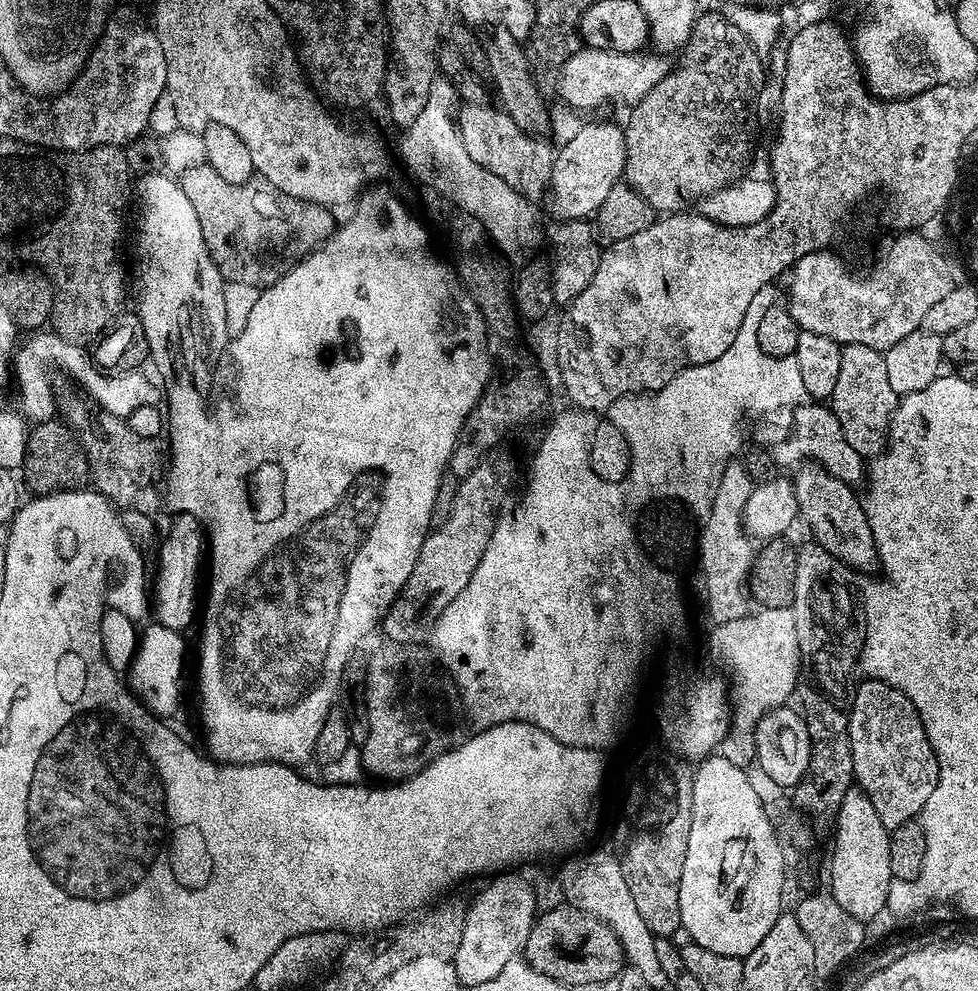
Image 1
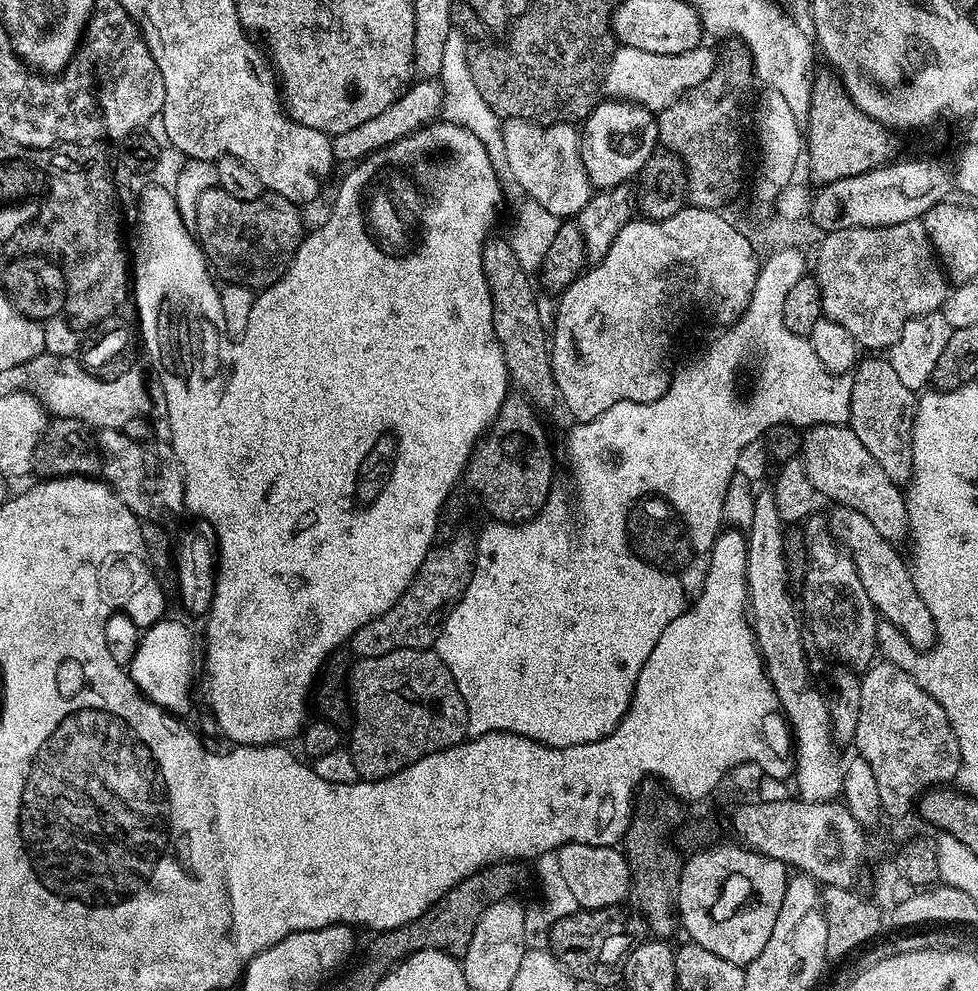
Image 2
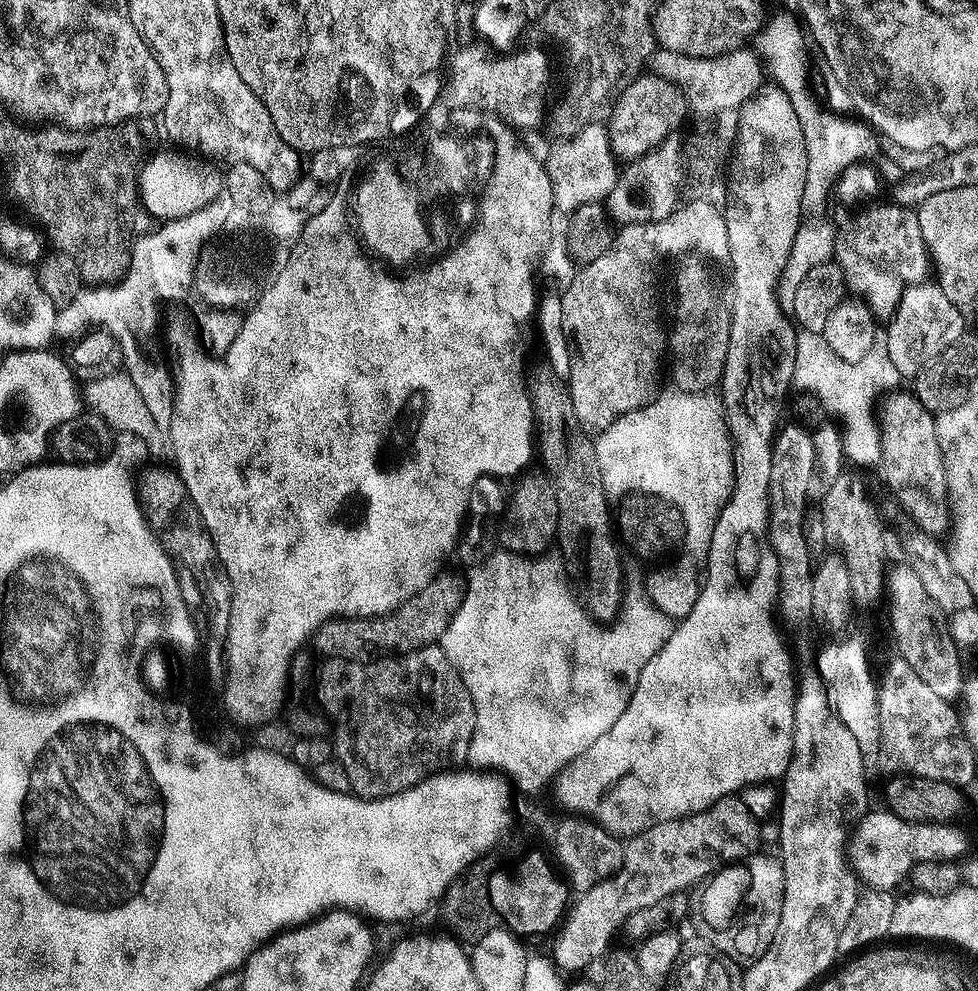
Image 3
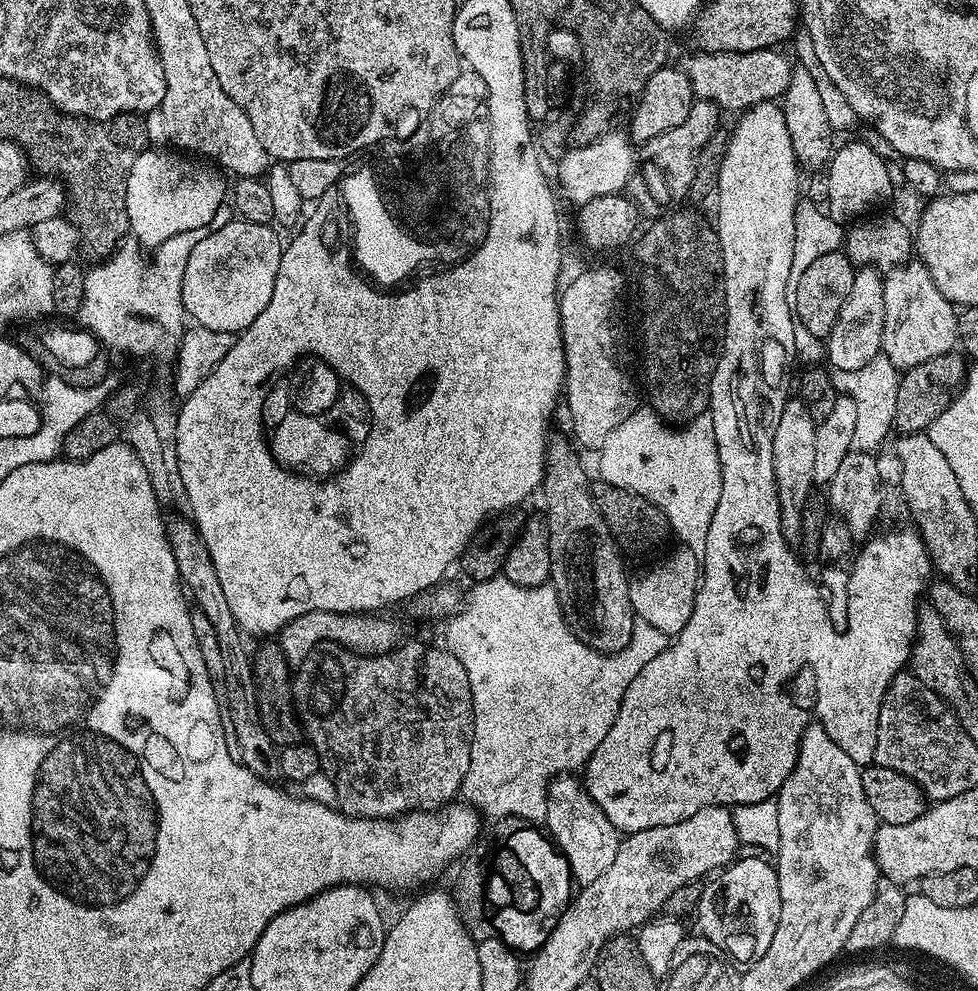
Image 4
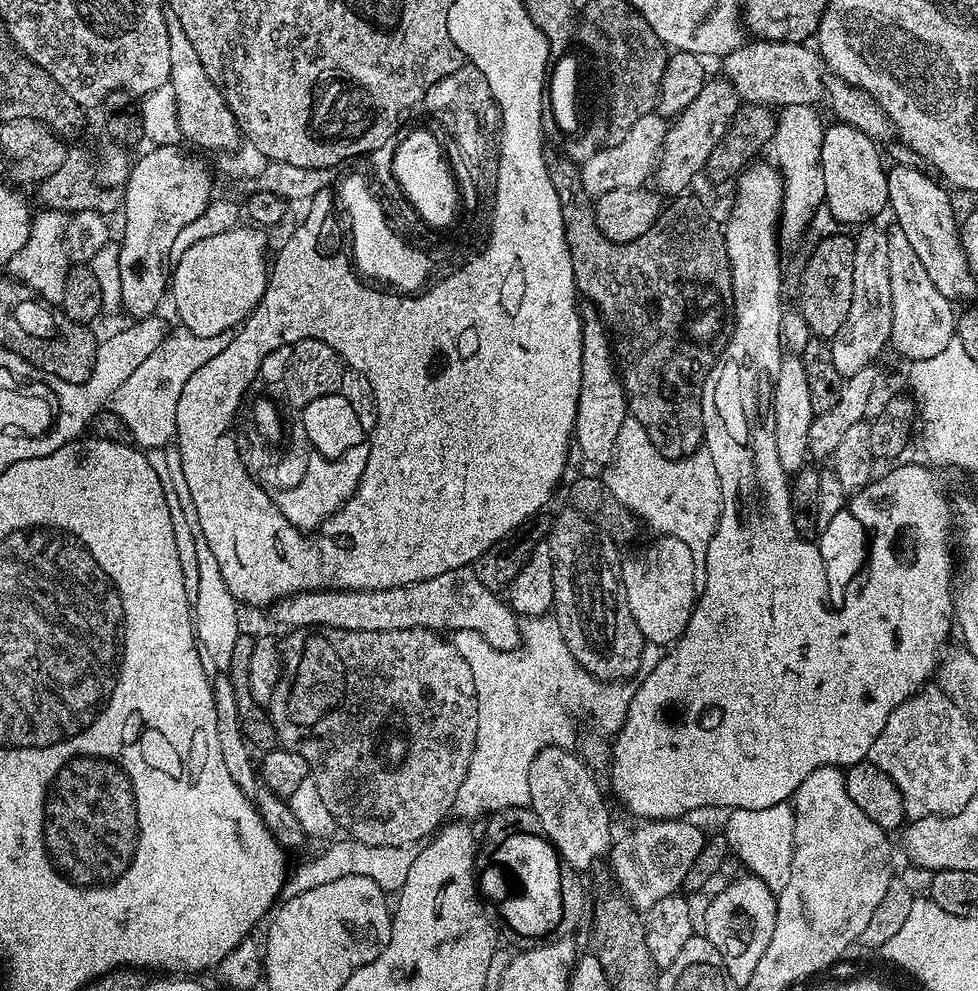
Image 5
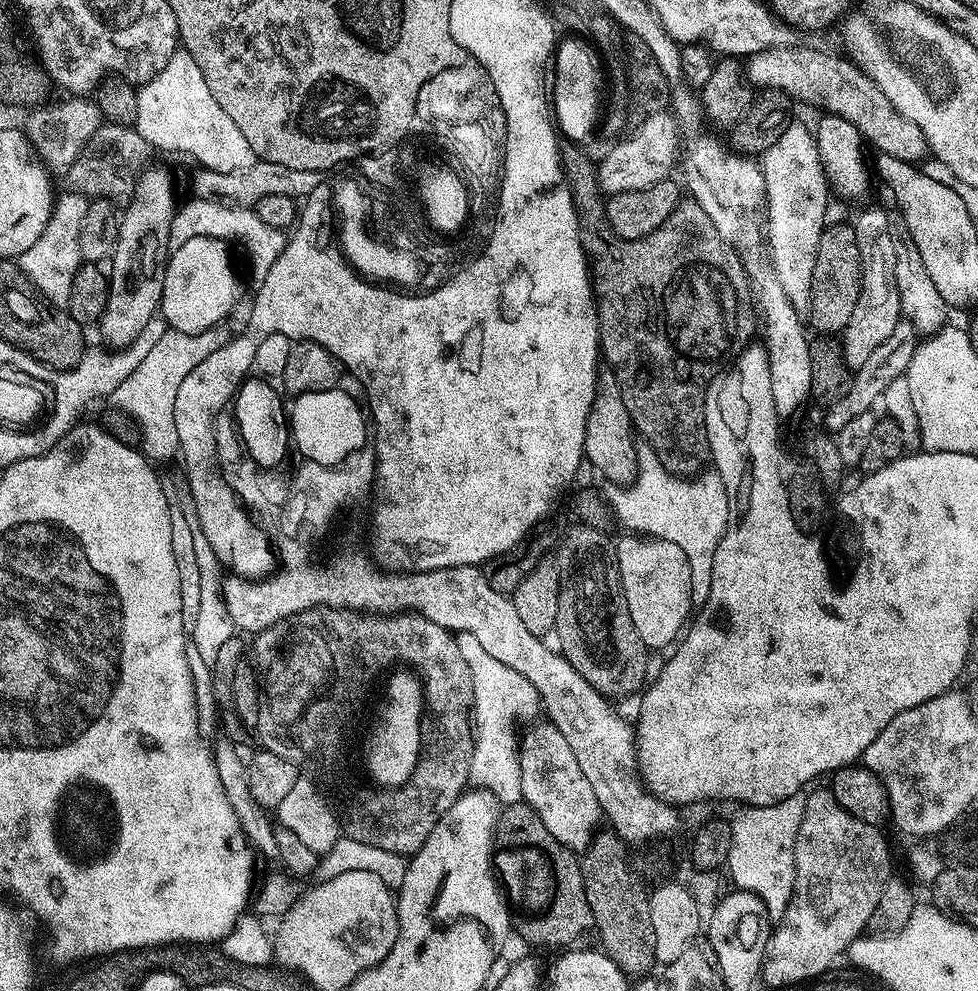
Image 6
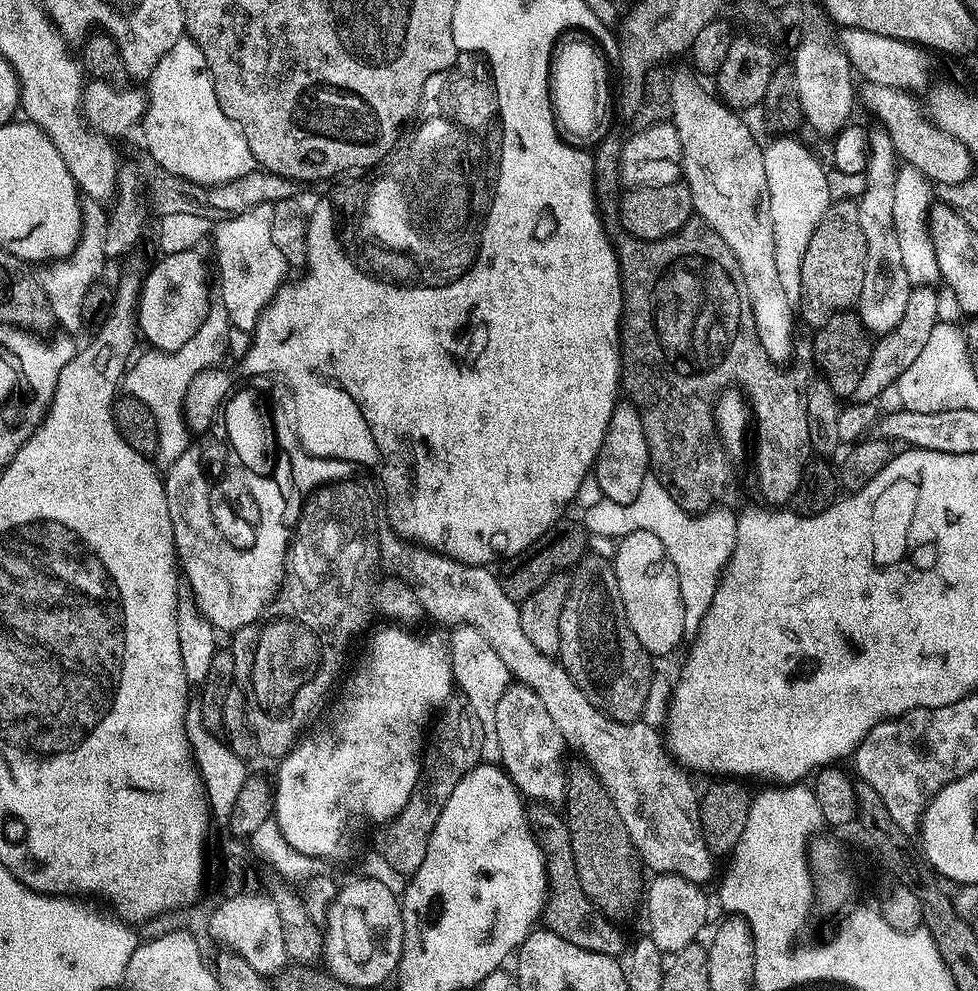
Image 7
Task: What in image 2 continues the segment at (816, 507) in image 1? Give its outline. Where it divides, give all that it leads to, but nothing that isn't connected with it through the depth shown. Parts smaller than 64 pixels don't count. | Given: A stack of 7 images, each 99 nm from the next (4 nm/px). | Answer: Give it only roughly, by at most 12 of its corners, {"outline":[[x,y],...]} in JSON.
{"outline":[[833,507],[828,526],[870,602],[917,650],[936,627],[897,545],[866,515]]}

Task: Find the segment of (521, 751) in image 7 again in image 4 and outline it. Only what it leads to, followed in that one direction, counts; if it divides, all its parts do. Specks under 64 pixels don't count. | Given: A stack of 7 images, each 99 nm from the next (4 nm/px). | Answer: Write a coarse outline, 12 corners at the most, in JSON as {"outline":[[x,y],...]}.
{"outline":[[581,781],[548,783],[544,824],[573,881],[597,880],[622,836]]}

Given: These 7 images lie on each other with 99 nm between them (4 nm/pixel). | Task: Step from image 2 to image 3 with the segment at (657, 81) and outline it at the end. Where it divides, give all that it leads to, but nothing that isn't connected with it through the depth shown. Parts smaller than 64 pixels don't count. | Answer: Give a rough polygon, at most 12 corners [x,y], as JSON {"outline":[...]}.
{"outline":[[660,48],[650,72],[700,116],[735,113],[766,76],[753,51]]}

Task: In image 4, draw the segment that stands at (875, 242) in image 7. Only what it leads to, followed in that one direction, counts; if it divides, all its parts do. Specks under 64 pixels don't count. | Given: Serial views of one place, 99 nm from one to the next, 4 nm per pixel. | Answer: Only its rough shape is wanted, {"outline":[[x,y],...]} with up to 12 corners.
{"outline":[[857,271],[826,338],[835,371],[882,352],[884,276]]}

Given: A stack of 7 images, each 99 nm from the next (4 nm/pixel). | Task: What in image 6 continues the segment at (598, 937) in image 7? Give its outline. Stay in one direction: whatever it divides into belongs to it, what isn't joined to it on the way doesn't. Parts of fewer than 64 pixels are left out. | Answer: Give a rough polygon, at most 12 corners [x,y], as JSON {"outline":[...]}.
{"outline":[[534,808],[510,820],[497,841],[534,848],[547,860],[546,910],[515,921],[540,948],[573,947],[595,929],[579,855],[562,846]]}

